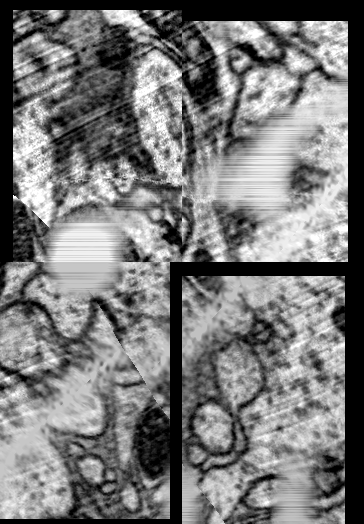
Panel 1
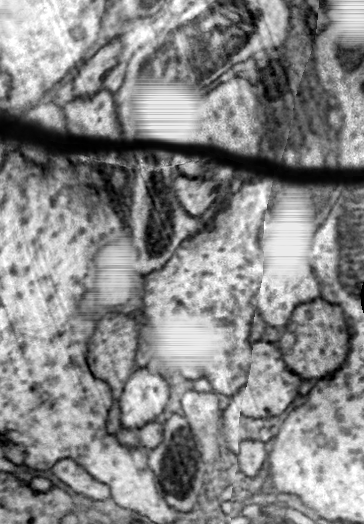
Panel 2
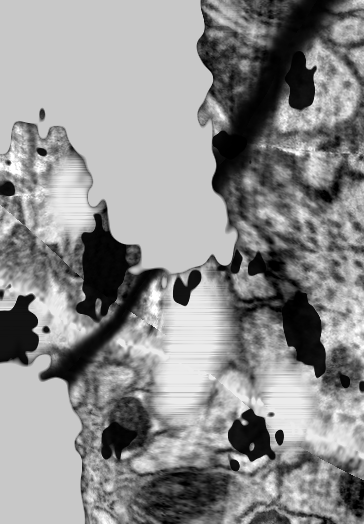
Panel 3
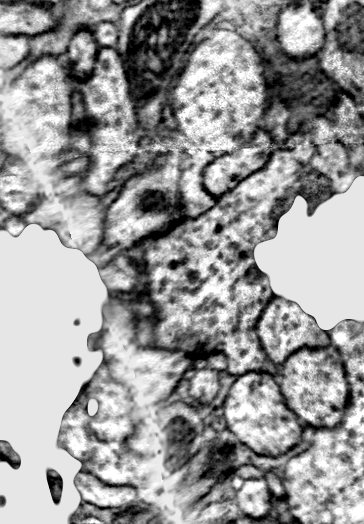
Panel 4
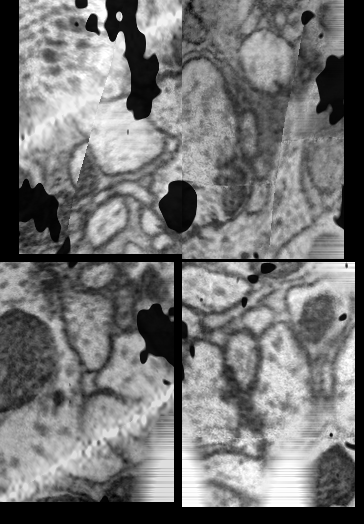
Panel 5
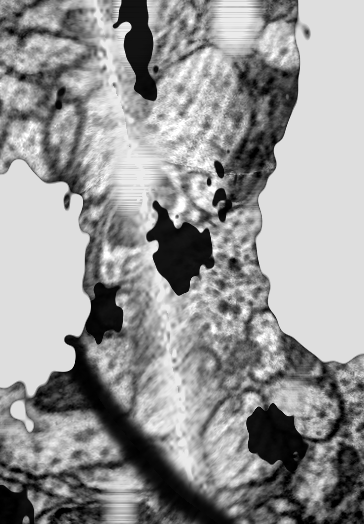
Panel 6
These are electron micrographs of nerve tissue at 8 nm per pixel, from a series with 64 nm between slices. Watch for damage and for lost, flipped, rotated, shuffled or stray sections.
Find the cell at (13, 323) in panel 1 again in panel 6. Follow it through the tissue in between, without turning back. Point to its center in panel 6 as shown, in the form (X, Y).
(309, 410)

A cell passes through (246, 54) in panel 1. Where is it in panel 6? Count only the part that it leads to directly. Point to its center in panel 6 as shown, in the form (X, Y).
(79, 82)

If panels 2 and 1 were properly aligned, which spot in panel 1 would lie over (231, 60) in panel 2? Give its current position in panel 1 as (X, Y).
(161, 32)

